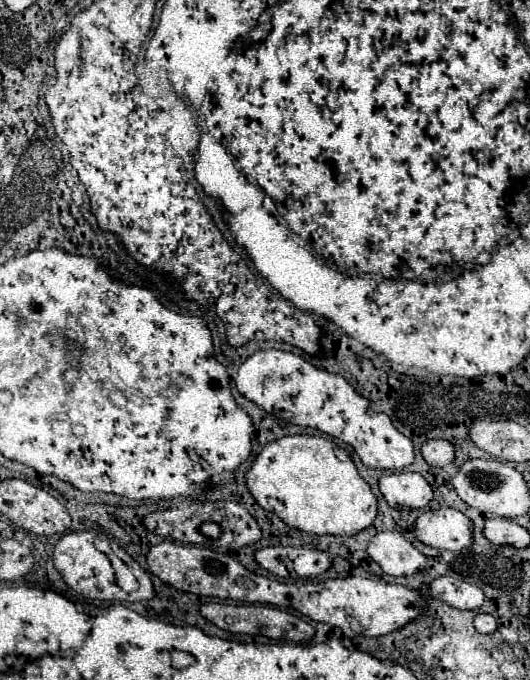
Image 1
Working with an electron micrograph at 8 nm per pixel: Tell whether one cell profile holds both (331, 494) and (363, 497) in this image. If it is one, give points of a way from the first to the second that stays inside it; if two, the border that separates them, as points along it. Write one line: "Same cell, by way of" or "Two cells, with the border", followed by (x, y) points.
Same cell, by way of (348, 490)

